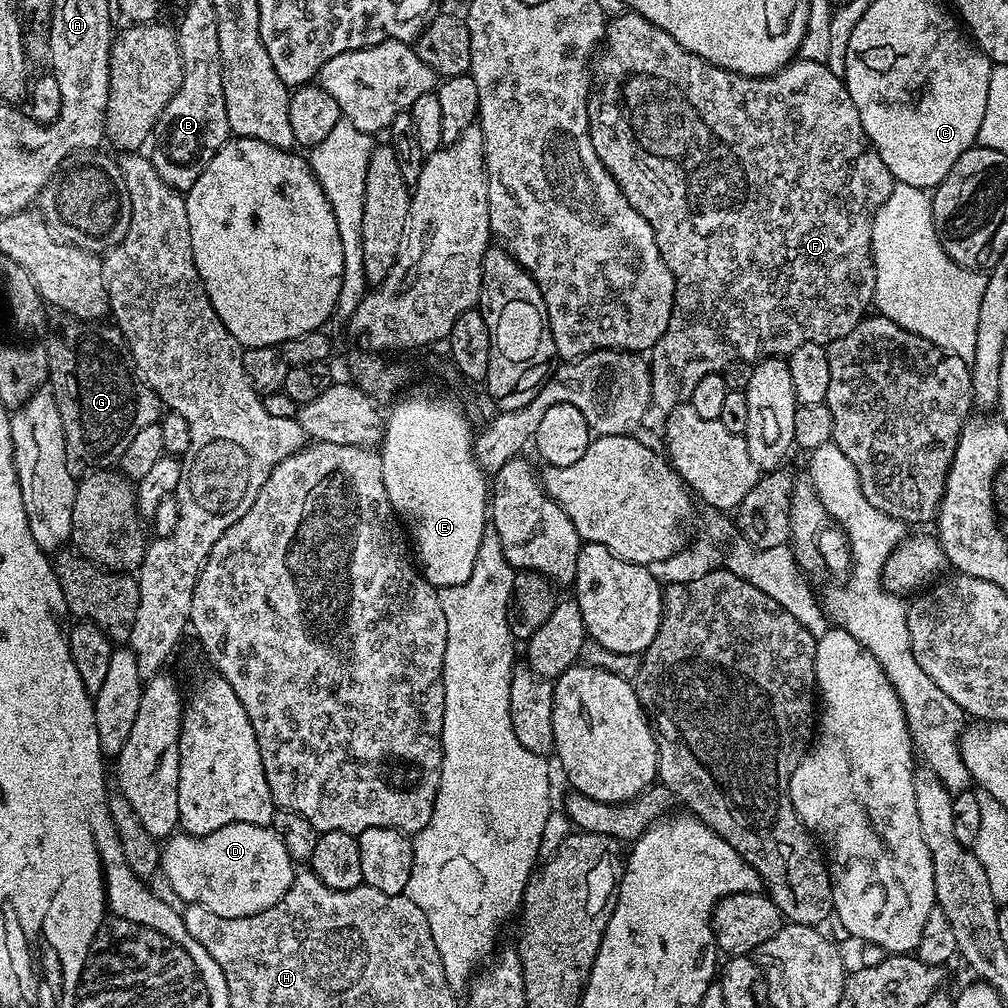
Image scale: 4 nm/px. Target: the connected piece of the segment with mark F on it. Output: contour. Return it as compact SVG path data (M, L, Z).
M625 10L607 21L602 47L594 60L594 80L594 91L588 97L588 133L594 150L618 182L630 206L634 206L634 210L650 222L662 262L666 262L676 284L666 334L662 334L662 338L658 338L656 345L650 349L653 409L661 408L661 413L667 414L679 404L689 403L699 380L706 378L706 374L723 373L730 362L784 358L806 342L827 345L842 338L842 334L850 334L850 330L858 326L865 313L873 307L876 295L872 223L882 202L890 198L894 181L878 150L868 143L854 98L850 98L843 79L827 63L797 58L772 76L740 76L737 72L719 68L717 64L709 64L670 38L666 30L654 26L636 12Z

